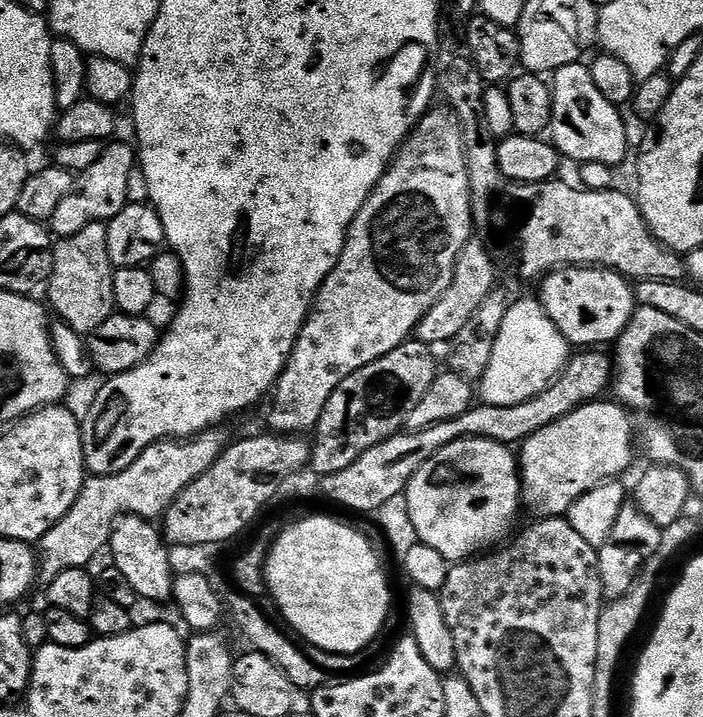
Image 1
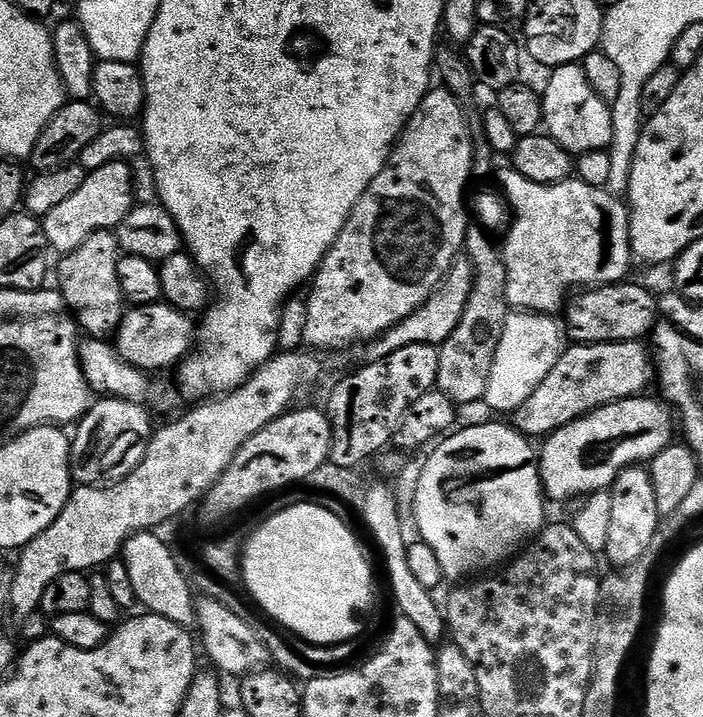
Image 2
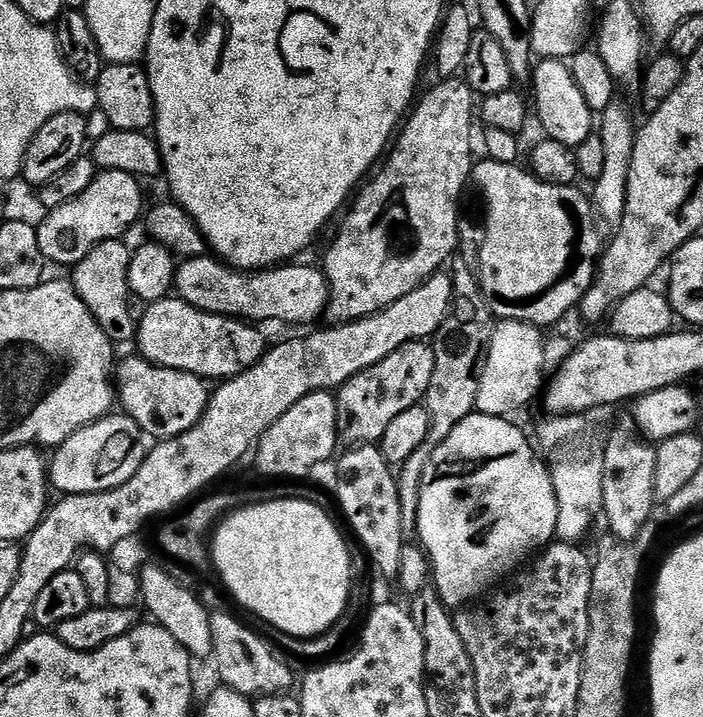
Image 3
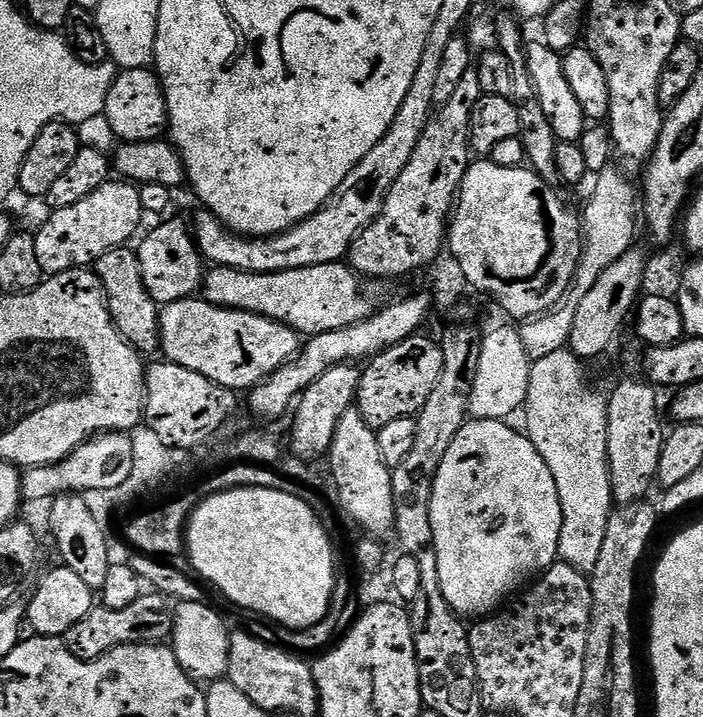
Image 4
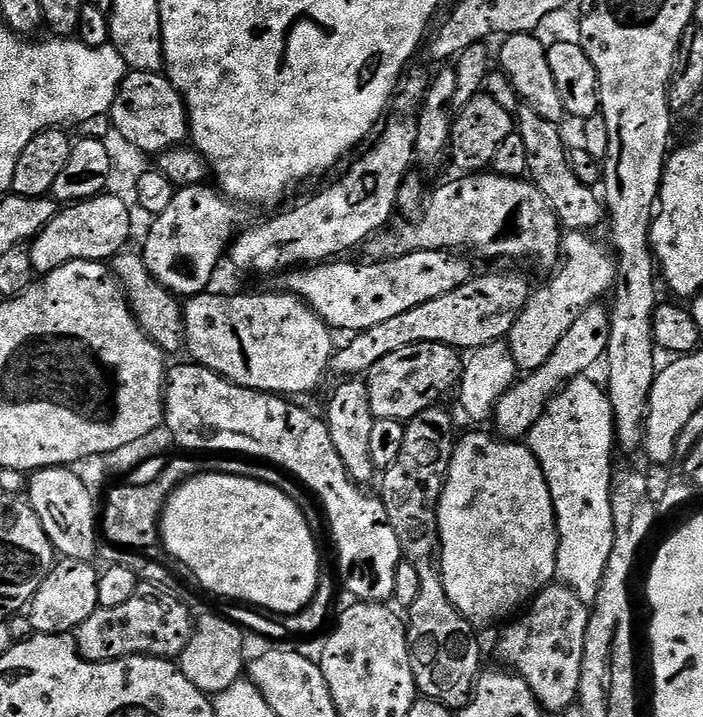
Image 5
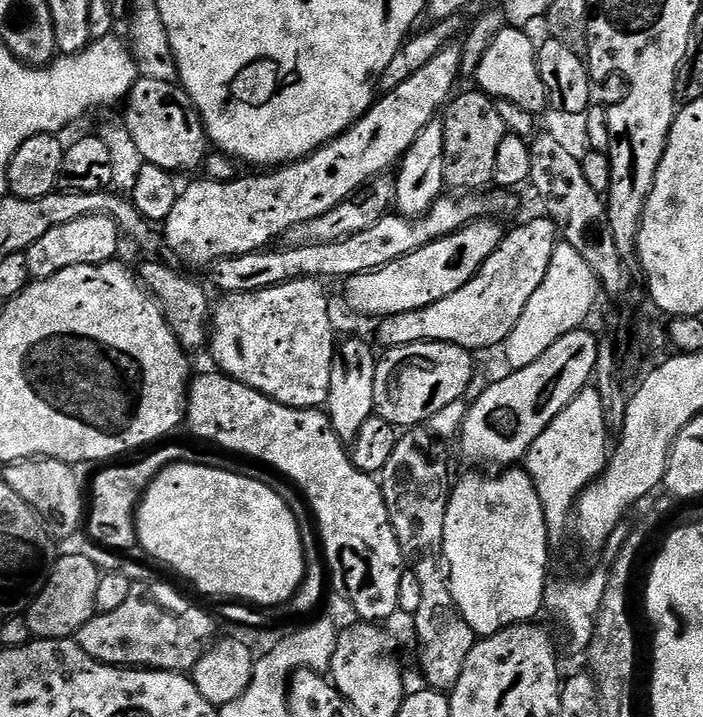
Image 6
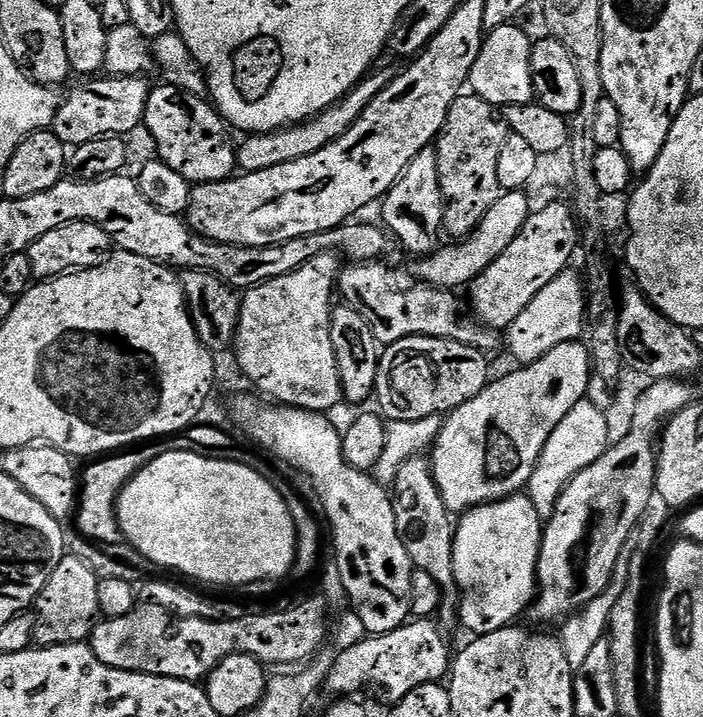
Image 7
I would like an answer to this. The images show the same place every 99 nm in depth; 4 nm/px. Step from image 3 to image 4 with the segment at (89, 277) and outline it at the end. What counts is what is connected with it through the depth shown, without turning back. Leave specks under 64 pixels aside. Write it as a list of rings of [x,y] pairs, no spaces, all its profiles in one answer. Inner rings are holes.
[[[131,247],[115,248],[96,261],[94,271],[104,287],[104,298],[108,301],[108,309],[117,330],[125,340],[141,354],[160,352],[160,309],[154,298],[146,290],[146,282],[142,282],[140,257]]]

